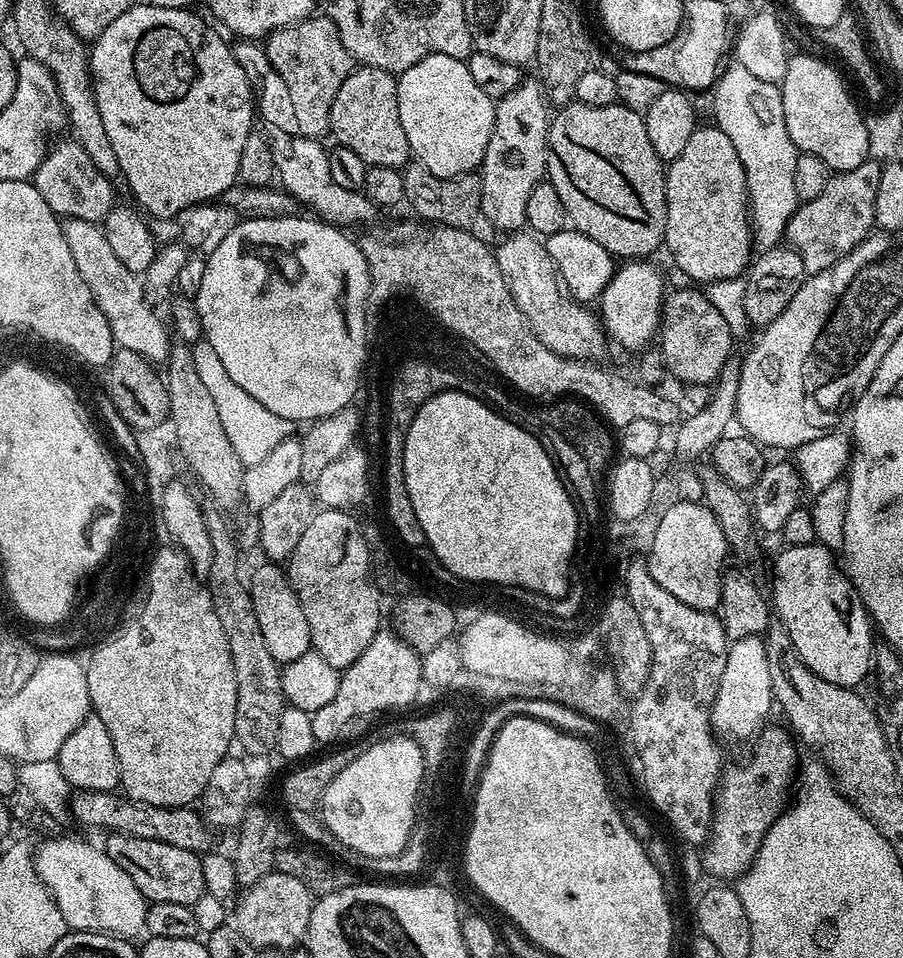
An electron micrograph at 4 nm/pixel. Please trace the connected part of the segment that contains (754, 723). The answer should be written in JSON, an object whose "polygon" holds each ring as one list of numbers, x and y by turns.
{"polygon":[[747,636,729,645,726,667,719,682,711,710,713,731,719,737,744,740,755,737,765,725,768,711,774,708,770,682,770,667,767,666,767,651,760,636]]}

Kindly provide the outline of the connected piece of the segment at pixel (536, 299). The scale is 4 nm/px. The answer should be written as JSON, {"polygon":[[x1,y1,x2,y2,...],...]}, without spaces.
{"polygon":[[517,230,503,239,500,245,495,245,494,255,509,292,532,325,532,331,559,356,581,362,598,361,606,341,604,325,589,305,573,300,562,287,547,247,528,230]]}

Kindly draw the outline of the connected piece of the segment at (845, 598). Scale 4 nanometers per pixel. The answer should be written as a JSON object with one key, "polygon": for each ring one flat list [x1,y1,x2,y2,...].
{"polygon":[[820,543,783,550,770,571,770,600,775,615,785,624,794,650,814,674,826,682,855,689,867,676,869,679,874,668,874,624,862,598,837,557]]}

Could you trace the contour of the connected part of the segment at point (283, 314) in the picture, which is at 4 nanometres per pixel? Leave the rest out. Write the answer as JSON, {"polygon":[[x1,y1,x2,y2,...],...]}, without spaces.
{"polygon":[[300,214,241,219,236,228,230,230,230,234,226,234,226,238,222,238,222,242,218,242,212,252,207,253,206,274,202,274,202,286,194,298,204,327,203,339,214,346,222,366,226,366,226,374,230,374,230,378,234,378,234,382,238,382,238,386,242,386,242,390,250,394,250,398,258,398,258,402,262,402,266,410,293,422,315,422,349,407,360,388,360,375,364,372,364,359,368,356,368,316,364,313,364,304,369,303,371,278,368,276,368,259,364,249,360,244,356,245,344,233,347,231,341,230,337,225,319,218,308,219,312,220,303,220]]}

